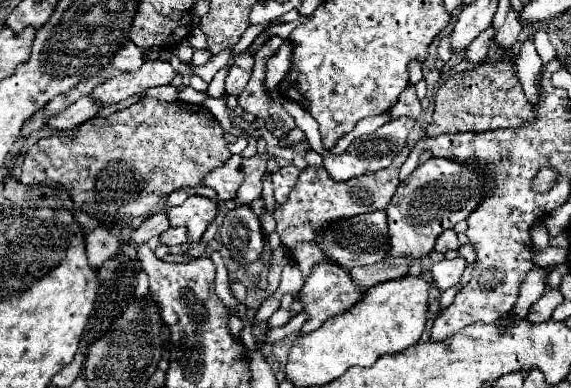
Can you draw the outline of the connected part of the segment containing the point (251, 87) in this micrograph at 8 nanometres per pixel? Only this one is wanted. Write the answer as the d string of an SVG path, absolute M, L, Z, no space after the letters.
M269 37L265 45L257 51L255 55L255 67L253 75L239 95L239 105L243 111L253 113L255 117L265 119L265 127L273 133L273 137L281 139L285 137L291 129L295 129L295 119L283 109L283 97L277 93L277 89L267 91L263 85L265 79L265 61L269 55L273 55L281 47L283 39L281 37Z

